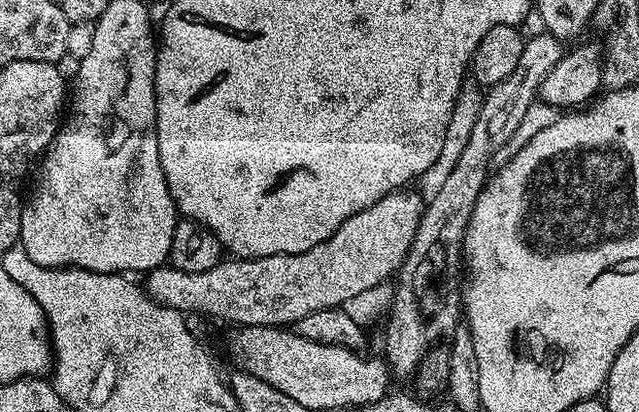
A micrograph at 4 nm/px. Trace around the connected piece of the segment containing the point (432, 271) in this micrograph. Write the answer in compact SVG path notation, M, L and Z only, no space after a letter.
M550 34L542 35L535 36L532 40L530 37L524 43L521 59L513 74L505 78L505 82L497 82L486 89L481 114L477 114L473 134L469 134L469 143L465 145L465 150L461 150L457 166L453 166L453 171L449 173L449 178L445 178L441 190L437 190L437 194L426 201L413 246L409 248L409 254L394 281L395 297L385 318L385 363L396 377L414 377L427 351L440 343L441 338L450 337L460 327L461 257L473 206L489 179L491 159L501 152L509 138L513 138L513 130L517 130L525 110L529 110L529 106L535 103L541 82L549 70L557 66L565 51L559 38Z

